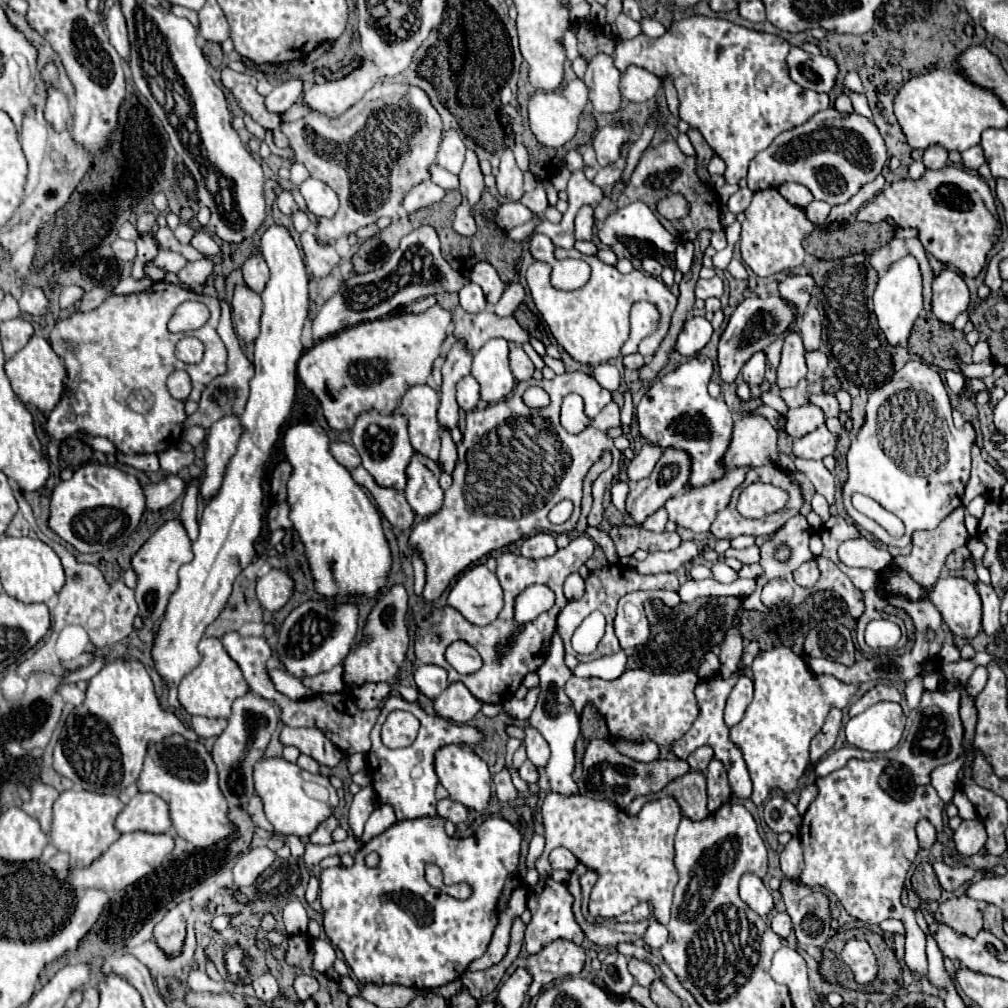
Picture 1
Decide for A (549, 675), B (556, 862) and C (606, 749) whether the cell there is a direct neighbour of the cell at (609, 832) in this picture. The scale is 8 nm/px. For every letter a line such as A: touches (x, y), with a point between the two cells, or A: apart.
A: touches (562, 793)
B: touches (562, 847)
C: touches (602, 799)

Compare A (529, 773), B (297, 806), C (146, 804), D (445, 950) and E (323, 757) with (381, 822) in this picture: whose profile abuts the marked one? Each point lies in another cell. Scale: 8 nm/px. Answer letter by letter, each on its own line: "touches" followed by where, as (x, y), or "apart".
A: apart
B: apart
C: apart
D: touches (380, 833)
E: apart

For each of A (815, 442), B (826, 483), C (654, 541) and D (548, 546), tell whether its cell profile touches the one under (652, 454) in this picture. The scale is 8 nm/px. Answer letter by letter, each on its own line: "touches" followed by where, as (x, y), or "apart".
A: apart
B: apart
C: apart
D: apart

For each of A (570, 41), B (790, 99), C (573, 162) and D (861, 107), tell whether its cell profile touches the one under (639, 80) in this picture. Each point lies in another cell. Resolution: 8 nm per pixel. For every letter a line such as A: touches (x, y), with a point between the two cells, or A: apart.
A: apart
B: touches (644, 69)
C: apart
D: apart

